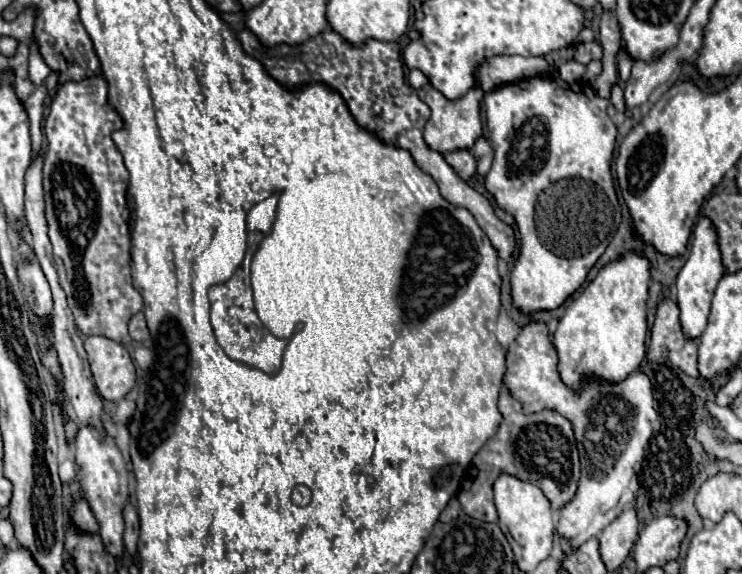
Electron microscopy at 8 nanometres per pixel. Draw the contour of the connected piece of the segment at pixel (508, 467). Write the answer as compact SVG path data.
M506 387L500 393L498 409L504 417L504 423L500 425L498 433L490 437L486 445L476 453L476 457L472 459L470 473L462 481L462 487L458 491L458 501L462 505L462 511L478 521L496 523L498 513L492 501L492 485L502 473L538 485L542 493L548 497L550 505L554 509L562 509L576 495L578 479L580 479L578 449L570 421L550 409L530 415L524 413L522 405L508 393Z

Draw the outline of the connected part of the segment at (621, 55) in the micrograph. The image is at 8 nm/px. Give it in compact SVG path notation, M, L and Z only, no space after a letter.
M623 46L620 48L616 58L619 78L623 82L627 82L631 74L633 60L630 58Z

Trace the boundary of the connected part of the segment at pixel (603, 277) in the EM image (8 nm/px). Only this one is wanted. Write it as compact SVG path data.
M630 251L606 263L596 279L570 301L554 333L554 345L560 357L558 371L566 385L578 389L582 377L588 375L596 375L602 381L622 381L640 367L646 357L648 285L650 261L642 251Z

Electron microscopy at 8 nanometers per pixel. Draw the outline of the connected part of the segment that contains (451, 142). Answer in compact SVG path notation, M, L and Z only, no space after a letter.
M426 83L424 87L418 89L418 97L432 109L432 115L424 129L424 139L438 153L450 153L452 149L470 149L474 145L476 137L482 135L480 99L484 97L484 91L480 87L472 87L464 97L450 101L438 89L434 89L430 83Z

